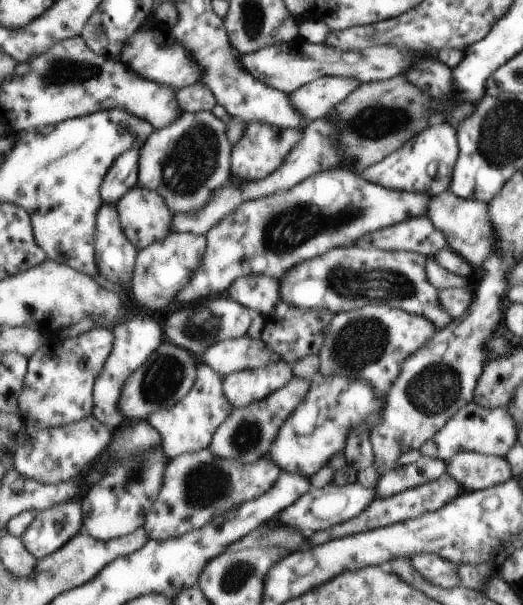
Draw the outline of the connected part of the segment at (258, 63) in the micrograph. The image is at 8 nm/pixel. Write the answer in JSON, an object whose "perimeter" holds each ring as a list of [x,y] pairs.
{"perimeter":[[[300,36],[285,45],[270,45],[256,52],[240,55],[239,65],[250,73],[255,79],[262,81],[266,86],[273,87],[290,95],[299,86],[316,80],[320,77],[350,77],[359,83],[370,81],[383,81],[405,72],[419,60],[438,60],[443,65],[453,69],[463,60],[464,48],[438,48],[438,50],[424,49],[413,51],[396,45],[371,46],[366,50],[345,51],[342,49],[327,47],[324,43],[312,44],[302,40]]]}

